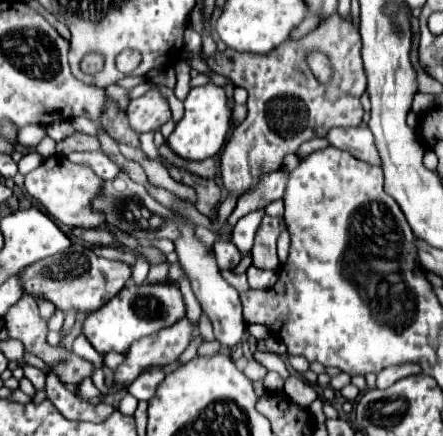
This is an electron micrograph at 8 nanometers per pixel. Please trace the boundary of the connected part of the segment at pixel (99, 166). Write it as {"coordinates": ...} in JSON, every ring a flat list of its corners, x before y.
{"coordinates":[[101,151,97,153,69,153,67,159,77,165,89,165,101,179,115,179,119,173,119,167]]}

